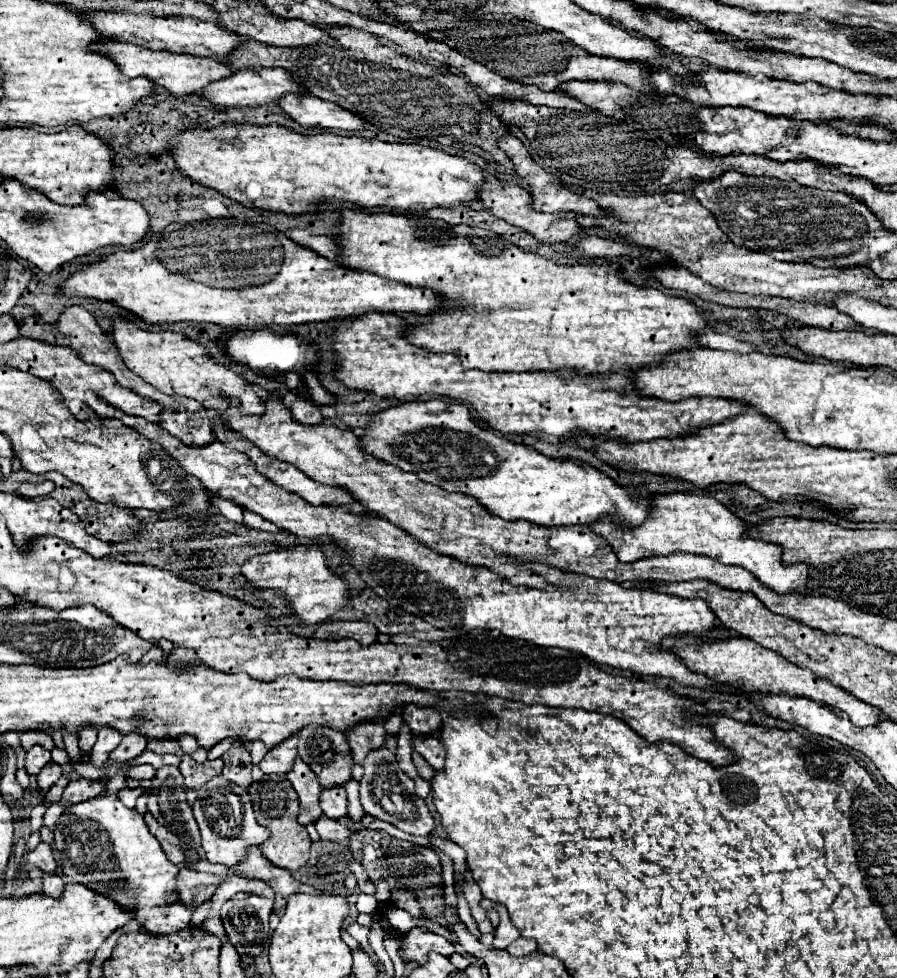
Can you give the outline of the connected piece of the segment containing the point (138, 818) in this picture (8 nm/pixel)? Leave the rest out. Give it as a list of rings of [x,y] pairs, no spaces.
[[[122,770],[108,782],[108,788],[104,794],[92,798],[92,800],[84,800],[80,804],[72,804],[68,806],[68,810],[64,812],[64,816],[60,816],[60,820],[56,822],[54,828],[54,850],[56,850],[56,858],[62,862],[62,872],[72,878],[72,882],[84,884],[88,888],[94,888],[96,892],[102,892],[106,896],[110,896],[112,900],[116,900],[122,908],[134,912],[136,920],[148,928],[152,934],[172,934],[178,932],[186,926],[190,926],[190,918],[192,918],[192,910],[182,908],[180,906],[180,898],[174,904],[166,902],[166,894],[176,890],[176,872],[178,866],[174,866],[160,842],[150,834],[142,814],[134,808],[126,808],[122,804],[122,800],[118,798],[118,792],[126,786],[126,778],[122,774]]]

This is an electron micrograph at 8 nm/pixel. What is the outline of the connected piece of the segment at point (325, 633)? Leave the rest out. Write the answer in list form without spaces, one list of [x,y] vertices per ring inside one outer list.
[[[334,620],[324,622],[314,636],[316,638],[354,638],[360,644],[372,644],[376,642],[376,626],[366,620]]]

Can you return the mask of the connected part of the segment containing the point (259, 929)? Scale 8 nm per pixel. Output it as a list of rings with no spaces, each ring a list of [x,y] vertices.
[[[240,892],[222,908],[222,922],[228,938],[238,954],[258,956],[270,938],[268,916],[272,912],[272,898]]]

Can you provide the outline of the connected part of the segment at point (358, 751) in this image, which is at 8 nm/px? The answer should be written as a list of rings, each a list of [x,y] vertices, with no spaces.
[[[358,724],[356,728],[348,728],[346,740],[350,744],[350,752],[352,752],[352,760],[356,764],[362,764],[364,756],[374,750],[380,748],[384,744],[384,736],[386,730],[382,724]]]

